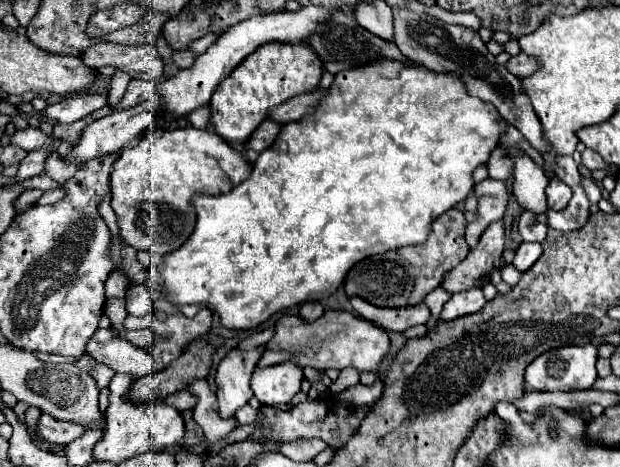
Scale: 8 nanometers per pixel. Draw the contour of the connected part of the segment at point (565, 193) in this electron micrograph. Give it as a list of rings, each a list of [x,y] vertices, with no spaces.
[[[555,176],[551,178],[545,194],[547,194],[547,208],[549,210],[565,210],[565,206],[569,204],[569,200],[573,196],[569,186],[559,182],[559,178],[555,178]]]

